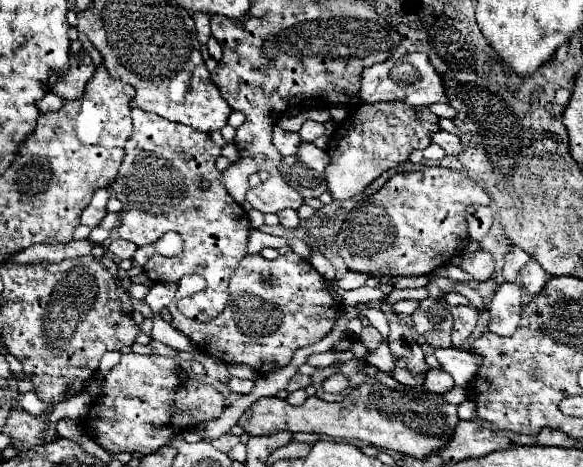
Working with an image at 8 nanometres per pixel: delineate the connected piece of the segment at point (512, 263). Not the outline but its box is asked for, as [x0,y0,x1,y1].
[501,243,533,281]

